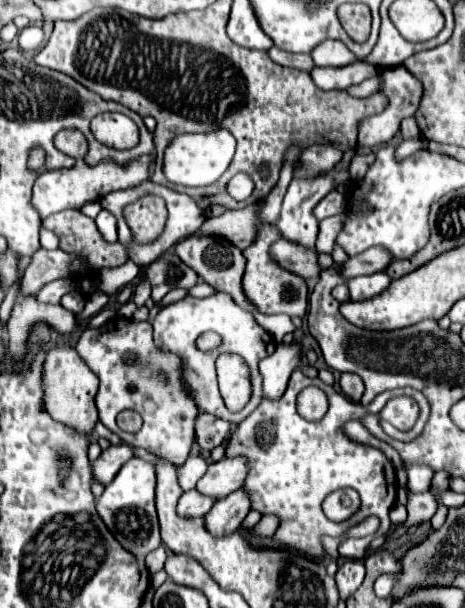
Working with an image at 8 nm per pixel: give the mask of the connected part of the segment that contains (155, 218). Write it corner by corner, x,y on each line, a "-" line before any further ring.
156,196
144,198
148,198
148,206
146,204
132,206
132,238
138,244
154,242
164,232
166,226
164,200
158,200

